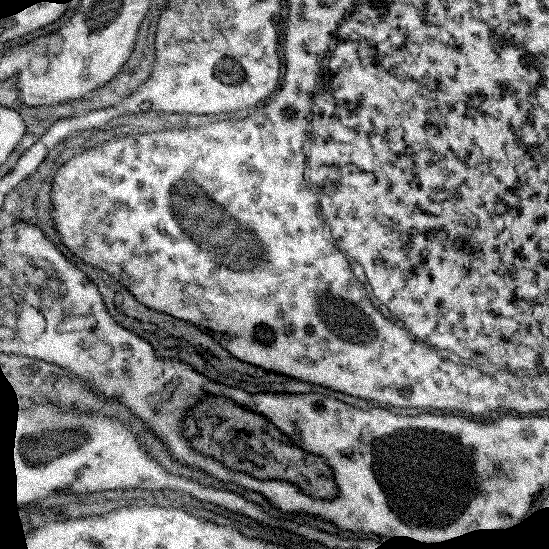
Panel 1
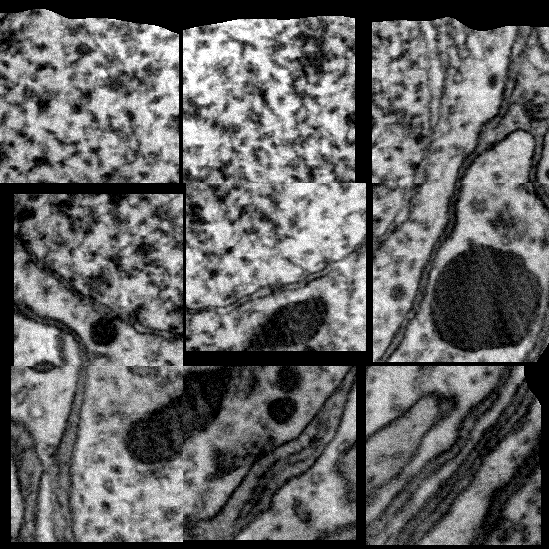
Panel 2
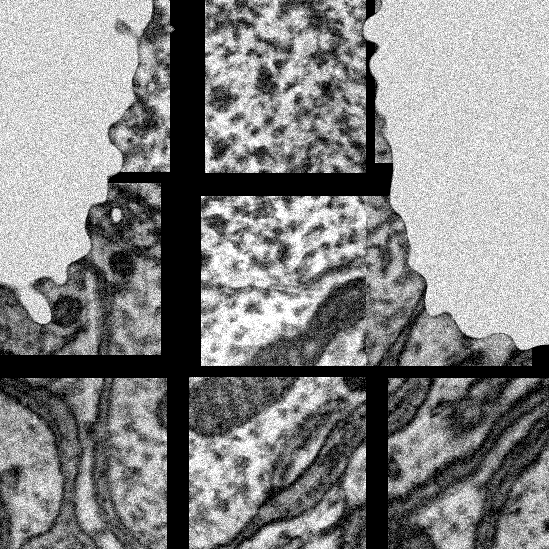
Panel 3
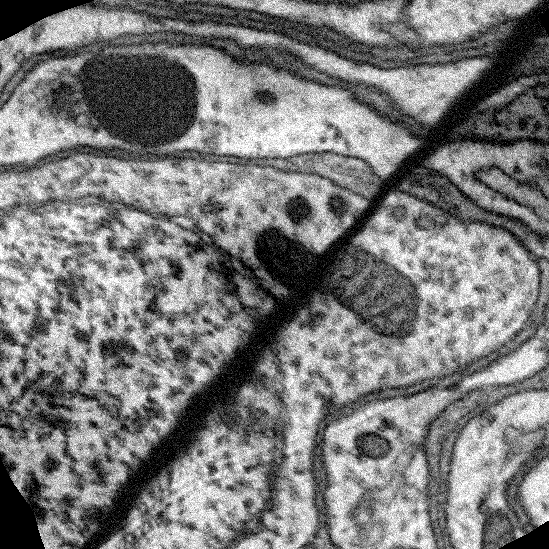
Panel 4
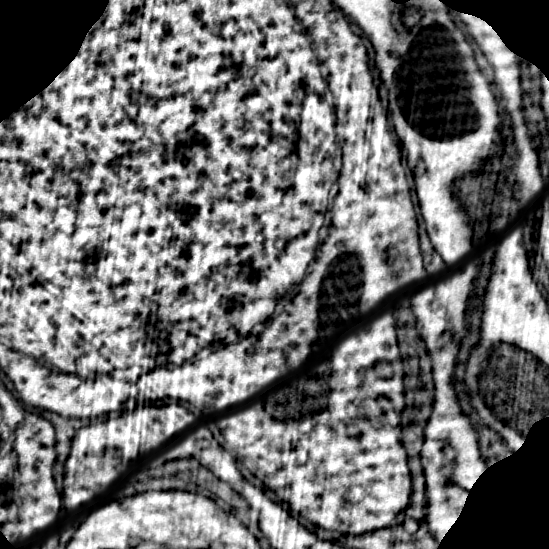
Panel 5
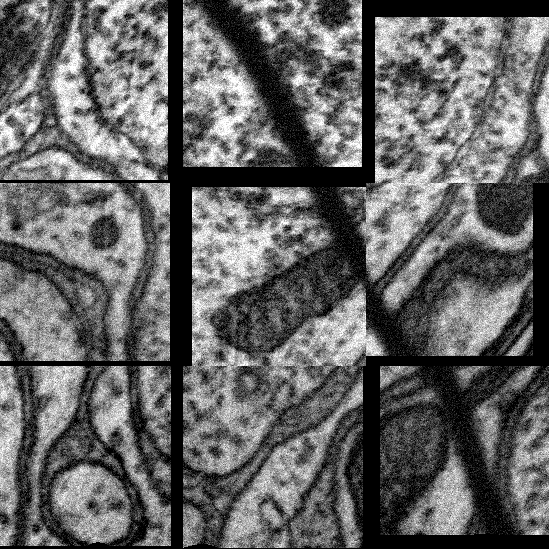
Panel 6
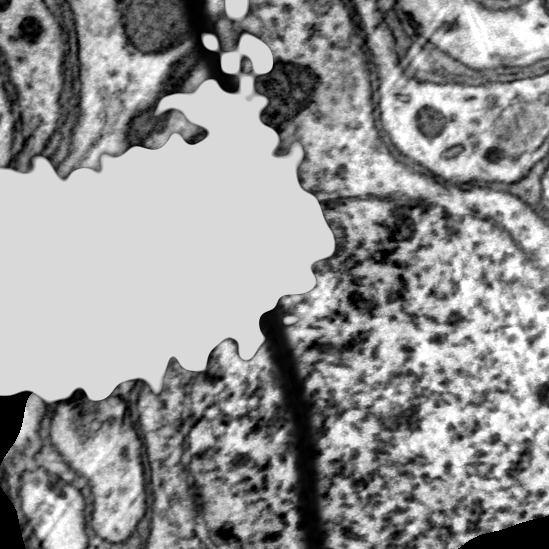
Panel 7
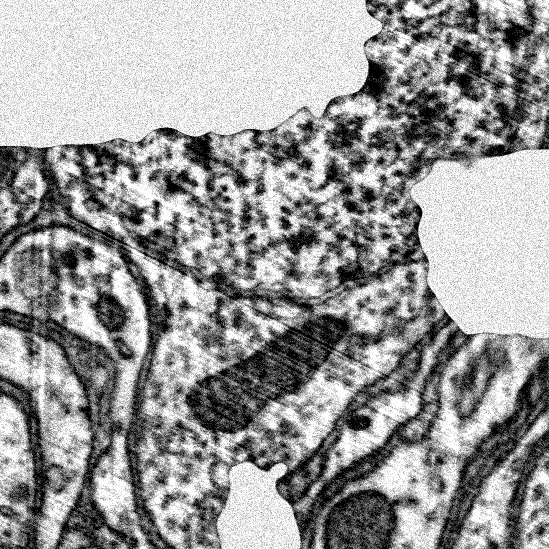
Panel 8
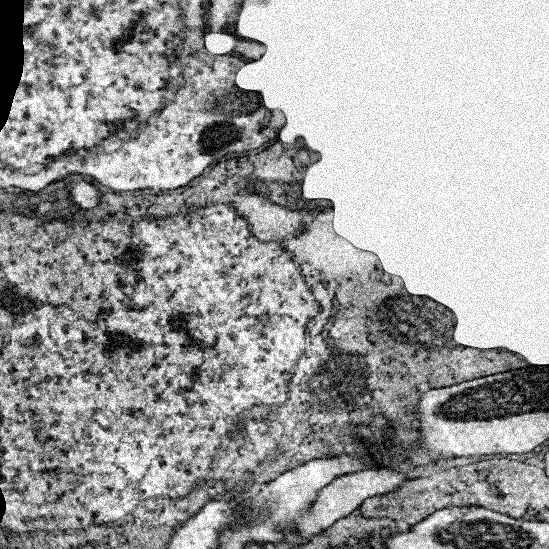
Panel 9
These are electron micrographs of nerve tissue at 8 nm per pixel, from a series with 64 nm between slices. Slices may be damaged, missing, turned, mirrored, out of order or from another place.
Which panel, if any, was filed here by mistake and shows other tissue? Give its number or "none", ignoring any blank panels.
9

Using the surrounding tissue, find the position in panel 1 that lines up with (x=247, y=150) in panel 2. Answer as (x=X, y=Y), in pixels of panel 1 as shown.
(x=507, y=219)

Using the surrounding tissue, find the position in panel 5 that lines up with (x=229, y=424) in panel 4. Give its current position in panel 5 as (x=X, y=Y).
(x=143, y=324)

